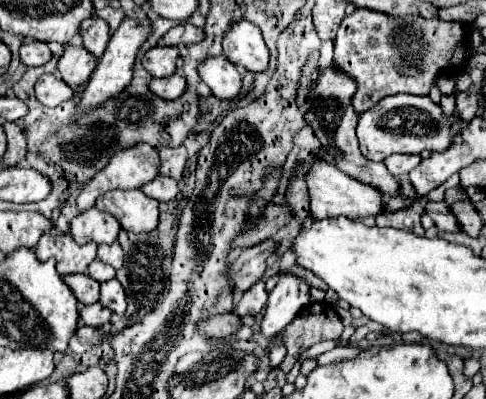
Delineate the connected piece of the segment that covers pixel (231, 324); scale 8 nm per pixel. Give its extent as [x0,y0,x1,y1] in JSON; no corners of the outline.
[197,312,241,338]

